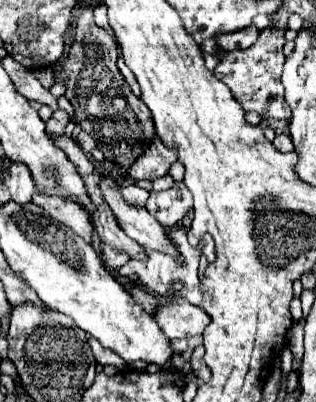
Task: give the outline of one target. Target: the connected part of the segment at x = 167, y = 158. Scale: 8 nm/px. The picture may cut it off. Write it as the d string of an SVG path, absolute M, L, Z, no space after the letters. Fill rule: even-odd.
M155 136L155 140L151 140L147 152L143 152L143 156L139 156L139 160L135 160L135 164L131 164L129 176L133 180L157 180L169 172L169 166L175 160L177 160L175 148L167 148L159 140L159 136Z

